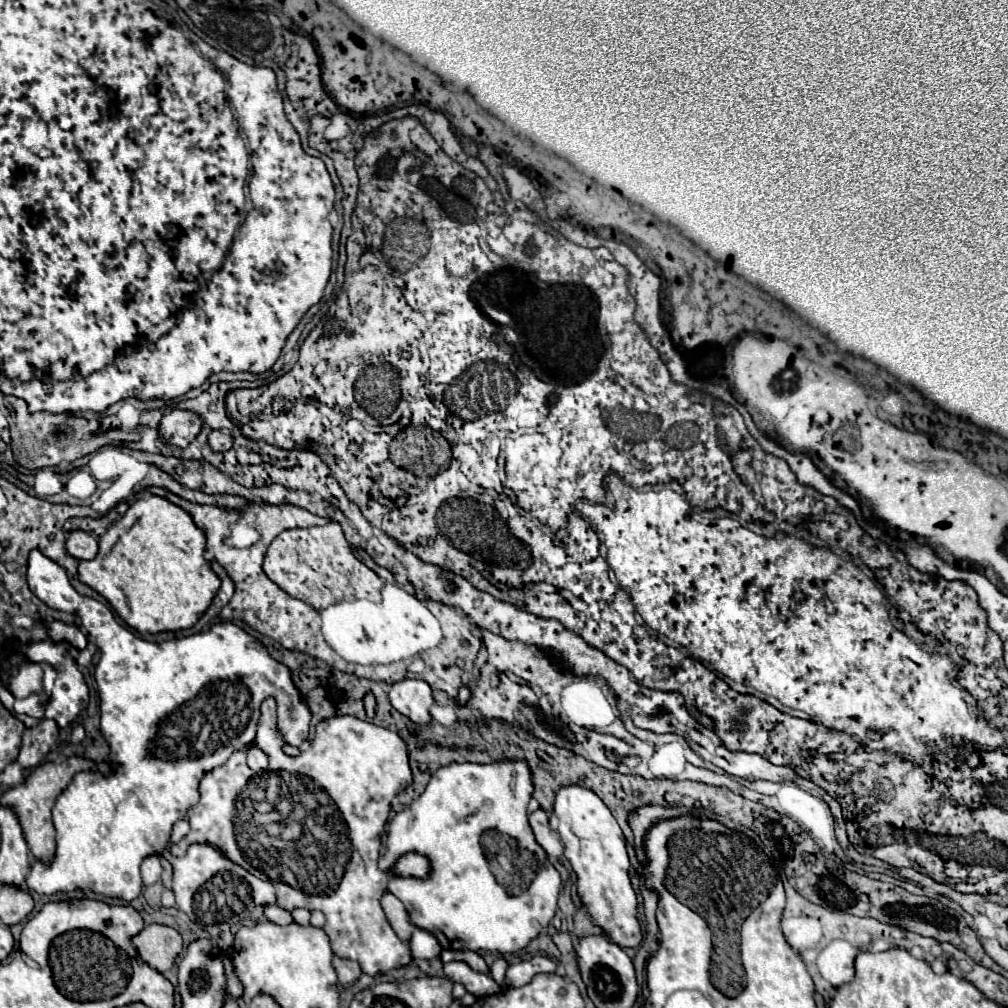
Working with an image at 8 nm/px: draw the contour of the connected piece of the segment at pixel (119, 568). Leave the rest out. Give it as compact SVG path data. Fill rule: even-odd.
M150 496L132 504L128 512L98 538L98 544L98 556L94 560L80 562L78 578L80 582L88 584L98 594L102 594L116 610L116 614L140 634L156 634L194 626L220 588L220 578L204 560L204 532L198 526L194 526L188 512L184 512L180 506L174 506L166 498Z

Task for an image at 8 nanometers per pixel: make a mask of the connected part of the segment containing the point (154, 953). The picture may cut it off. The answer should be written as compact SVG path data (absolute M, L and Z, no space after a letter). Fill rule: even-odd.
M162 924L146 926L132 942L136 944L140 958L160 974L168 972L182 952L182 936L174 928Z

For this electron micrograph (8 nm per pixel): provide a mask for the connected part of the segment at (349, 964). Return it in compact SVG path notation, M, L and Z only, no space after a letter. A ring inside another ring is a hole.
M334 956L334 970L336 970L336 974L338 974L338 980L340 980L340 984L342 984L342 988L346 988L346 986L350 986L360 974L362 974L362 970L360 970L360 964L358 962L352 962L352 960L342 960L342 958L336 958Z

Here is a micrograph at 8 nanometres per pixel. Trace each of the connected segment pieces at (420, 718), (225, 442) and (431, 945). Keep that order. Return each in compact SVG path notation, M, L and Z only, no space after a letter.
M400 680L390 686L388 694L392 706L416 724L430 724L430 706L434 704L432 688L424 680Z
M212 430L208 436L208 444L214 452L226 452L232 448L232 438L222 430Z
M416 928L412 932L412 938L410 938L410 946L412 946L412 956L414 958L420 958L420 960L432 960L432 958L438 958L442 948L438 944L438 940L422 930L422 928Z

